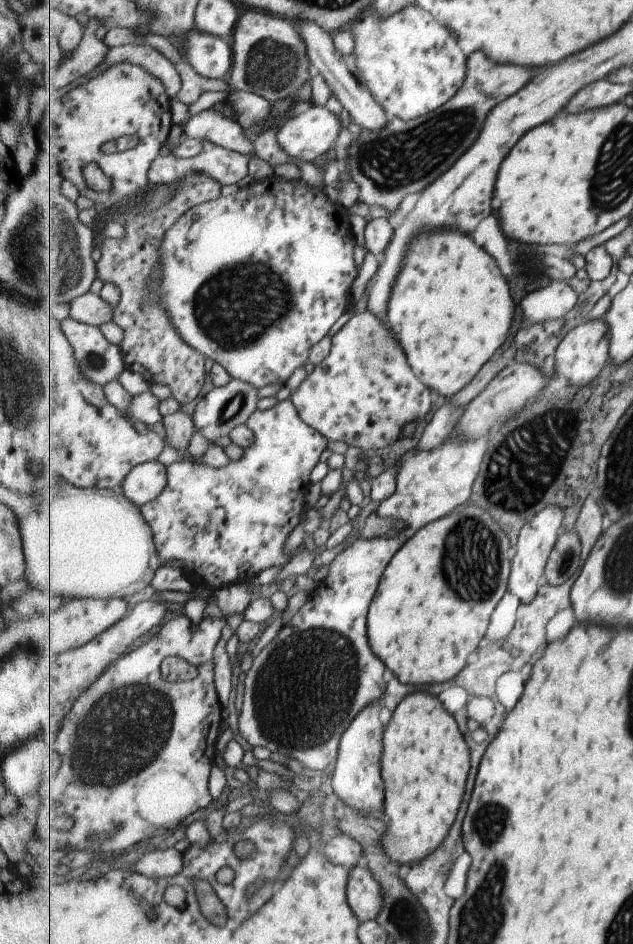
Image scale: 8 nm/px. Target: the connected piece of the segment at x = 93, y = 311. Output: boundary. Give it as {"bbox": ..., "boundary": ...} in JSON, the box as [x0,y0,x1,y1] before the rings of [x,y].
{"bbox":[66,292,114,328],"boundary":[[[89,292],[75,298],[66,312],[73,320],[100,328],[103,324],[114,321],[114,310],[100,294]]]}

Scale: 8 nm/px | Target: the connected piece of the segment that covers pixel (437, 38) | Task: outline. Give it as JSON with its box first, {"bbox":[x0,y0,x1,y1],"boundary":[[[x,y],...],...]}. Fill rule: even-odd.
{"bbox":[348,2,468,121],"boundary":[[[412,2],[401,12],[391,16],[381,16],[374,5],[369,6],[350,23],[348,28],[355,40],[351,65],[356,65],[358,78],[381,104],[388,120],[401,118],[409,121],[423,117],[446,105],[463,88],[467,78],[468,58],[465,52],[457,46],[457,40],[452,32],[418,4]]]}

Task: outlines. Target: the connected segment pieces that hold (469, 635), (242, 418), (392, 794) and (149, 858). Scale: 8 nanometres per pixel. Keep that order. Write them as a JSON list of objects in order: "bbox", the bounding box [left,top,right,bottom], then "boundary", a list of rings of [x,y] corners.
[{"bbox":[368,506,512,684],"boundary":[[[463,506],[459,512],[431,522],[395,554],[371,604],[368,632],[375,654],[403,684],[447,683],[468,666],[469,654],[480,649],[492,615],[509,590],[512,554],[510,538],[499,522],[477,506]]]},{"bbox":[194,380,259,442],"boundary":[[[243,380],[229,382],[225,387],[215,387],[198,403],[194,410],[195,431],[201,432],[209,442],[217,442],[223,436],[229,436],[233,428],[242,426],[257,411],[259,404],[259,390]]]},{"bbox":[381,691,471,866],"boundary":[[[420,691],[409,694],[392,714],[384,735],[381,770],[387,790],[387,812],[381,816],[391,826],[387,826],[383,836],[383,848],[400,866],[419,864],[443,846],[443,838],[450,834],[465,798],[465,782],[471,770],[470,746],[457,720],[437,697]]]},{"bbox":[134,848,184,878],"boundary":[[[177,848],[153,849],[134,859],[134,869],[151,878],[170,878],[180,874],[184,868],[184,856]]]}]

